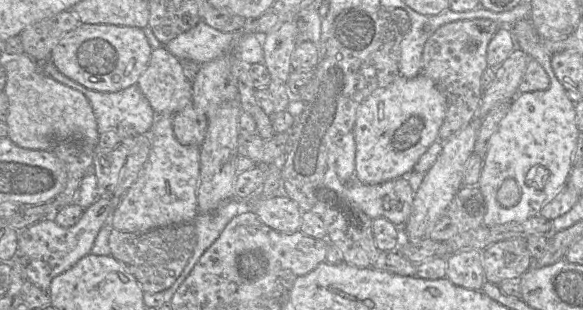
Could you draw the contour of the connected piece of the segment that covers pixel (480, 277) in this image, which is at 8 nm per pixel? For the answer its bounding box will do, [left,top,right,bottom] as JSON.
[446,250,486,290]

